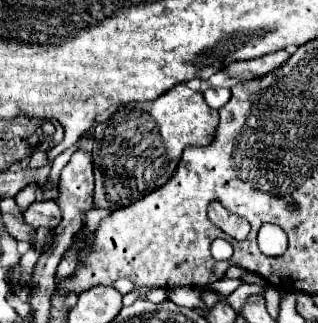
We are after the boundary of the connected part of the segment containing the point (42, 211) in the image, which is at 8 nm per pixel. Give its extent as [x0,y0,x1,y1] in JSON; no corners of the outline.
[22,200,62,228]

